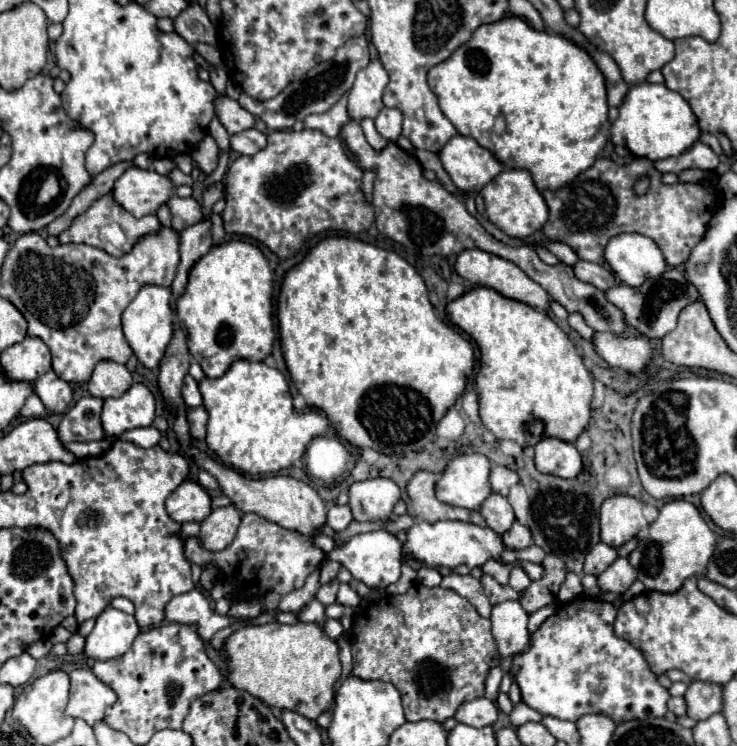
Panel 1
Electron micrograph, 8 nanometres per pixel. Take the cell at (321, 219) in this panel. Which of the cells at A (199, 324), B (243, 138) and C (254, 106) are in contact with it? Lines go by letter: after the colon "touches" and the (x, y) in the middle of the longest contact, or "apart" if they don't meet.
A: touches (250, 240)
B: touches (259, 150)
C: touches (280, 129)

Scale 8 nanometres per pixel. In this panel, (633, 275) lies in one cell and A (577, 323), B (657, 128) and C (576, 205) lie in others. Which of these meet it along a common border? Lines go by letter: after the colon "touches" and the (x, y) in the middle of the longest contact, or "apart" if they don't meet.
A: apart
B: apart
C: touches (640, 234)

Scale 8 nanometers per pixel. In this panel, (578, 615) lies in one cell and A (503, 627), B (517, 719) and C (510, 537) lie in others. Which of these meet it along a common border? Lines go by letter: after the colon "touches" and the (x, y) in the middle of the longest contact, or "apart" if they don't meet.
A: touches (526, 649)
B: touches (533, 711)
C: apart

